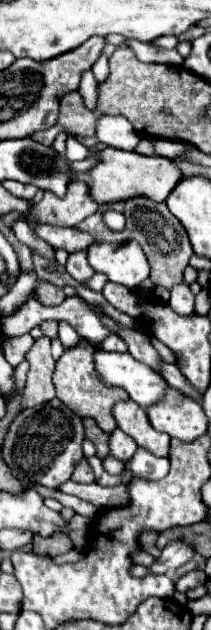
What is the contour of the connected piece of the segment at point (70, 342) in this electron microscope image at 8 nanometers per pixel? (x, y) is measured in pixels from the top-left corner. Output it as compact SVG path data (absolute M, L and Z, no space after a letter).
M61 322L59 324L59 340L61 340L63 348L69 350L69 348L75 348L81 342L81 336L71 326L67 326L65 322Z

